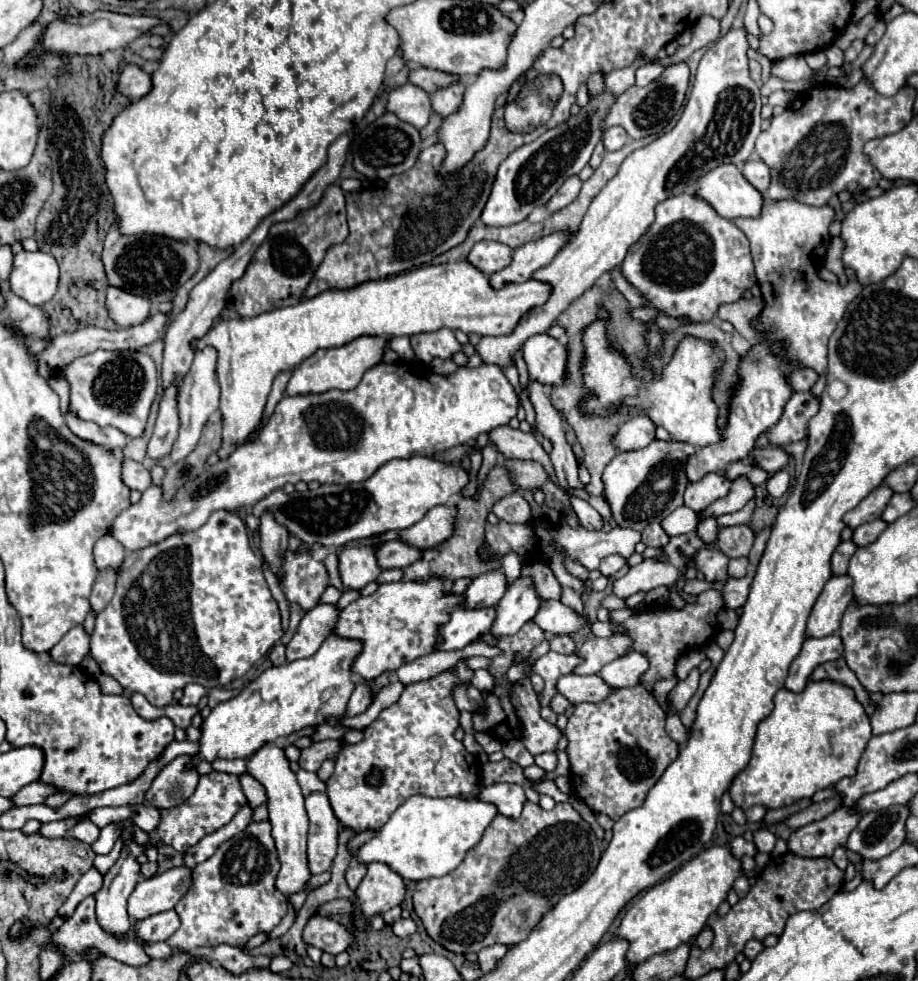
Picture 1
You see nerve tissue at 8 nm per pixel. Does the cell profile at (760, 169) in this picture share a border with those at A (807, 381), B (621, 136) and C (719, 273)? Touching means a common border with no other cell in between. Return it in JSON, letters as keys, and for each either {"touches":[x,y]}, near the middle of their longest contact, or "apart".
{"A":"apart","B":"apart","C":"apart"}

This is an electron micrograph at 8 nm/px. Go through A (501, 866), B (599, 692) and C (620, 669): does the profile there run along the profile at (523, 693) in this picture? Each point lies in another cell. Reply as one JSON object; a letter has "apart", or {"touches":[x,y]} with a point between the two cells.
{"A":"apart","B":"apart","C":"apart"}

